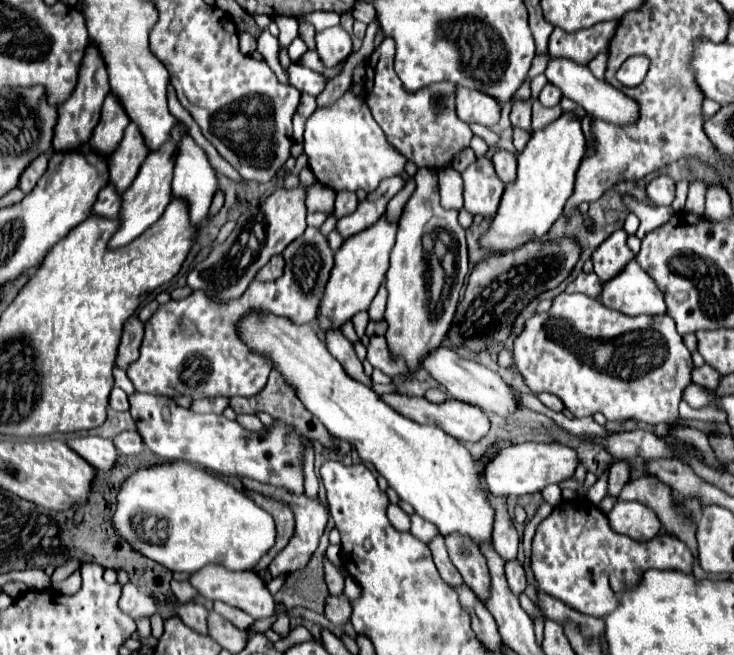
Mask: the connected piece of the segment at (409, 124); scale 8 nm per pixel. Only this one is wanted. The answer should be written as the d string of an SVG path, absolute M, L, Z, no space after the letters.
M386 38L378 50L372 52L366 64L366 104L384 130L388 142L392 142L404 158L412 158L420 166L446 166L452 162L460 148L466 148L472 140L472 130L456 116L454 92L456 84L432 84L416 92L404 90L400 78L394 72L394 40Z

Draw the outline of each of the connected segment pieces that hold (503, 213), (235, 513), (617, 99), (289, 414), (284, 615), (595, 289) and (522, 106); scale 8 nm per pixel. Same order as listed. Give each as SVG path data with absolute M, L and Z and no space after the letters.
M572 112L550 122L544 130L532 132L530 142L518 154L518 178L504 190L496 218L490 230L482 236L482 246L490 252L508 252L526 244L528 240L542 238L554 220L562 214L566 200L572 196L576 168L586 154L586 136L582 132L582 120Z
M184 462L140 468L128 476L116 494L112 528L132 550L172 572L188 574L210 562L232 570L250 570L276 538L268 512L222 478Z
M550 58L546 70L544 70L544 76L548 78L550 84L554 84L556 88L560 88L560 92L574 100L576 104L580 104L588 114L592 114L594 118L602 118L602 120L608 120L612 124L632 124L636 122L638 118L638 104L630 98L626 98L620 90L616 90L614 86L610 86L608 82L604 80L598 80L592 76L592 72L588 70L588 66L582 66L582 64L576 64L568 58Z
M272 370L272 372L270 372L268 384L266 384L266 388L264 388L260 394L256 394L256 396L252 396L252 398L240 398L240 396L236 396L236 398L230 400L230 406L234 408L236 414L266 412L266 414L270 414L272 418L282 420L286 426L294 428L296 432L300 432L300 434L306 436L308 440L320 442L322 446L326 446L326 448L330 448L330 450L338 450L336 440L330 436L330 432L324 428L324 424L320 424L320 420L316 420L316 416L312 416L312 414L304 408L304 404L302 404L302 402L298 400L298 396L296 396L294 388L284 380L284 376L282 376L278 370Z
M282 604L277 609L278 619L272 625L272 629L282 636L287 636L290 632L290 620L288 613Z
M582 272L582 274L578 274L578 278L574 282L570 282L566 286L566 292L568 294L580 292L580 294L586 294L588 298L598 298L600 296L600 288L602 288L602 284L600 284L600 280L598 280L596 274Z
M528 98L528 100L516 100L514 106L512 106L512 114L510 114L510 120L512 120L512 126L516 128L524 128L526 132L532 132L530 128L530 118L532 118L532 102L534 98Z

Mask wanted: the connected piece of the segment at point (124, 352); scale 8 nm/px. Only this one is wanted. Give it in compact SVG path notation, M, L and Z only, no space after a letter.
M132 316L126 324L124 324L124 332L122 332L122 340L120 340L120 348L118 348L118 358L116 358L116 366L126 370L134 360L138 360L138 350L144 338L144 324L138 320L138 316Z

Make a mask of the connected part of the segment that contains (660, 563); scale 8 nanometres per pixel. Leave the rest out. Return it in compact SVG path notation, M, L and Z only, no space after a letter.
M588 498L560 502L552 514L540 522L532 540L532 570L538 588L586 616L604 618L618 604L618 596L608 584L608 576L618 576L624 584L636 586L644 570L682 570L692 572L692 552L686 544L660 534L648 542L636 542L616 534L604 512Z

